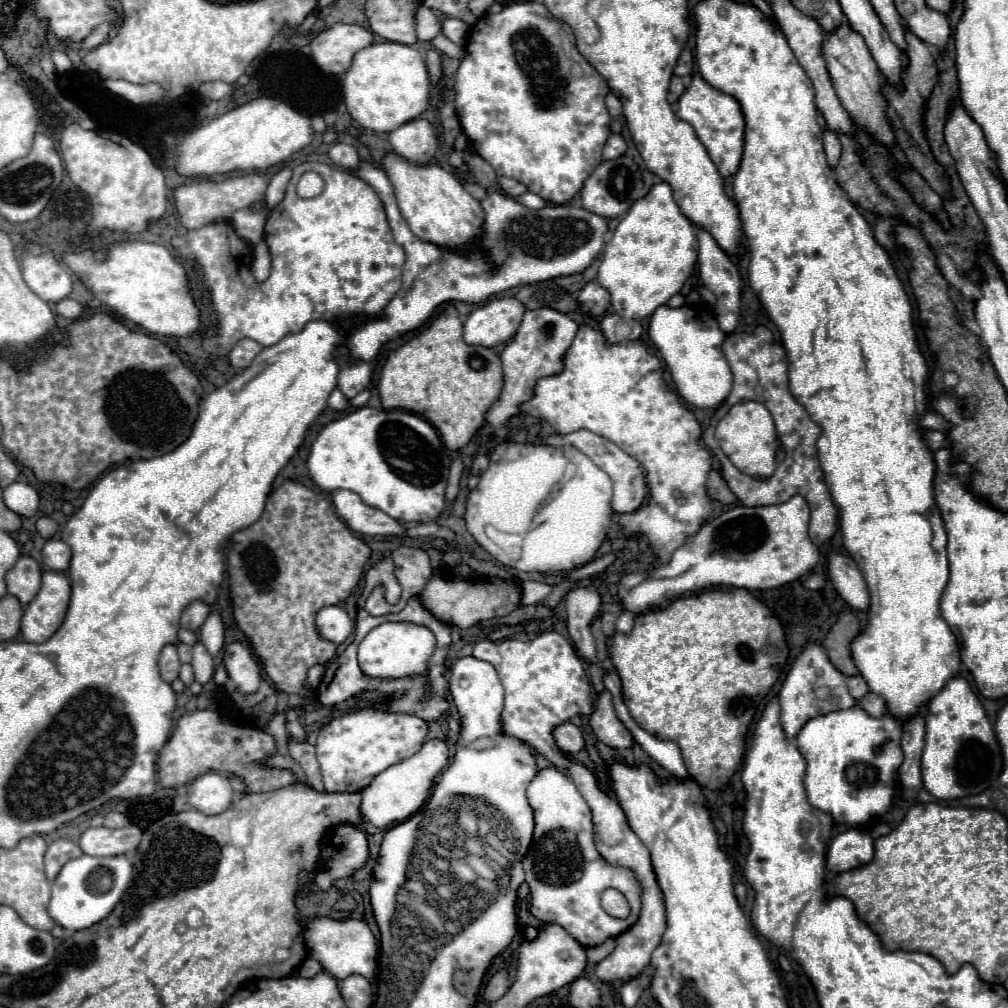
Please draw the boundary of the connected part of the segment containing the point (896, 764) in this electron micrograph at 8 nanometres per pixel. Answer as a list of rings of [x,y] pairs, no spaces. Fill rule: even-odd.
[[[854,705],[846,711],[834,711],[810,719],[794,739],[798,751],[806,759],[804,787],[810,805],[828,813],[834,819],[834,823],[844,823],[850,827],[866,825],[874,817],[882,817],[884,813],[888,813],[894,807],[896,773],[902,765],[900,737],[902,737],[902,723],[898,719],[894,719],[892,715],[880,719],[870,717],[860,705]]]

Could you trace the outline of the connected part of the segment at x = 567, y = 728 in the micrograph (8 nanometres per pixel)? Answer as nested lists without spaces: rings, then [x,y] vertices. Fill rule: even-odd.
[[[562,723],[554,729],[554,741],[558,745],[558,749],[562,749],[564,753],[576,753],[584,747],[584,739],[582,733],[576,725],[572,723]]]

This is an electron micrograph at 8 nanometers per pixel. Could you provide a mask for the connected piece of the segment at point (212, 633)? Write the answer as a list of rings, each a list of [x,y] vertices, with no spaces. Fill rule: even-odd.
[[[210,613],[202,629],[198,631],[198,637],[200,637],[200,643],[208,649],[212,657],[220,653],[220,649],[224,647],[224,625],[218,613]]]

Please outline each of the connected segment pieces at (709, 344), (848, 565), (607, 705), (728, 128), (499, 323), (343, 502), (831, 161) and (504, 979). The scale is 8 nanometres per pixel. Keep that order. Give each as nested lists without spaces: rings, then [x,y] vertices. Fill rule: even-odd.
[[[662,305],[652,313],[648,333],[662,355],[660,357],[666,361],[680,397],[688,405],[698,409],[716,409],[728,397],[732,389],[732,373],[722,355],[724,333],[718,329],[710,311],[692,307],[670,309]]]
[[[832,553],[828,559],[828,577],[830,577],[832,585],[836,587],[838,595],[852,609],[868,611],[870,593],[866,589],[866,581],[864,581],[858,565],[854,565],[854,561],[850,557]]]
[[[604,689],[598,695],[596,711],[590,717],[590,727],[602,743],[606,743],[614,749],[628,749],[634,745],[632,733],[626,729],[626,725],[618,719],[618,715],[614,711],[612,693],[608,689]]]
[[[694,77],[692,85],[678,99],[676,115],[694,127],[700,143],[706,147],[720,175],[730,177],[738,171],[742,159],[742,143],[744,143],[744,117],[734,97],[710,87],[702,77]]]
[[[514,297],[492,299],[468,315],[468,321],[464,323],[464,341],[482,347],[506,343],[514,337],[524,311],[524,305]]]
[[[334,491],[332,501],[334,501],[338,515],[346,521],[346,525],[354,533],[372,535],[372,537],[374,535],[388,537],[388,535],[402,535],[404,533],[404,527],[396,519],[392,519],[390,515],[382,513],[380,509],[376,509],[372,505],[366,505],[352,491]]]
[[[824,129],[824,151],[826,151],[826,157],[828,157],[828,165],[834,169],[838,165],[838,159],[840,159],[840,141],[836,137],[834,131],[830,129]]]
[[[502,969],[502,971],[498,971],[498,973],[494,973],[494,977],[488,981],[488,985],[486,985],[486,993],[484,993],[484,999],[486,1001],[496,1001],[496,999],[500,999],[506,991],[508,991],[508,987],[510,987],[510,979],[508,979],[508,973]]]

